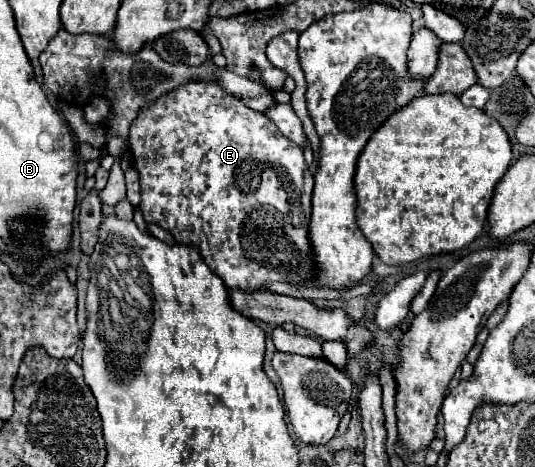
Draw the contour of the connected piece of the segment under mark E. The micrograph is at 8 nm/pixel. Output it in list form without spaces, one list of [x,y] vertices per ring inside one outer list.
[[[190,81],[174,89],[172,93],[156,99],[152,105],[140,111],[138,119],[130,127],[130,149],[134,153],[134,167],[140,173],[142,181],[142,213],[148,223],[156,223],[162,229],[170,231],[176,243],[194,243],[206,265],[216,271],[218,277],[226,283],[230,291],[240,289],[246,293],[254,291],[264,291],[266,283],[270,281],[280,281],[280,283],[290,283],[290,285],[308,285],[316,281],[318,269],[314,263],[314,249],[310,245],[310,205],[312,205],[312,187],[314,187],[314,175],[312,169],[304,161],[304,153],[300,145],[294,145],[290,139],[280,135],[276,127],[266,121],[260,127],[260,119],[266,119],[262,113],[248,109],[238,97],[228,95],[224,89],[220,89],[216,83],[200,83],[200,81]]]

